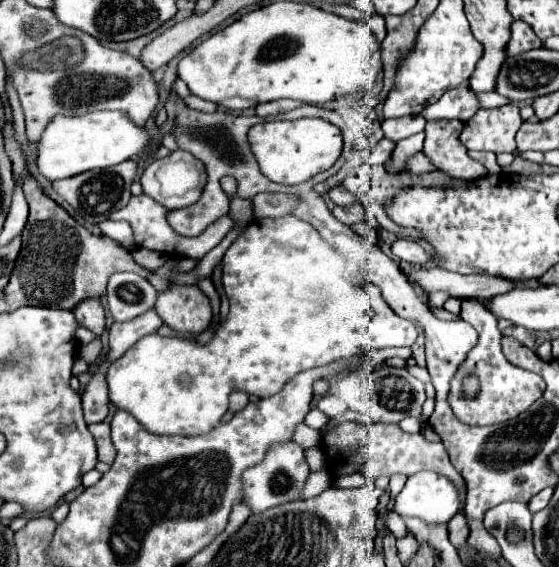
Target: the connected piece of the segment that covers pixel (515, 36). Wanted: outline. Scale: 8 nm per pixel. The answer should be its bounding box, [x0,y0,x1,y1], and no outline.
[507,20,543,56]

